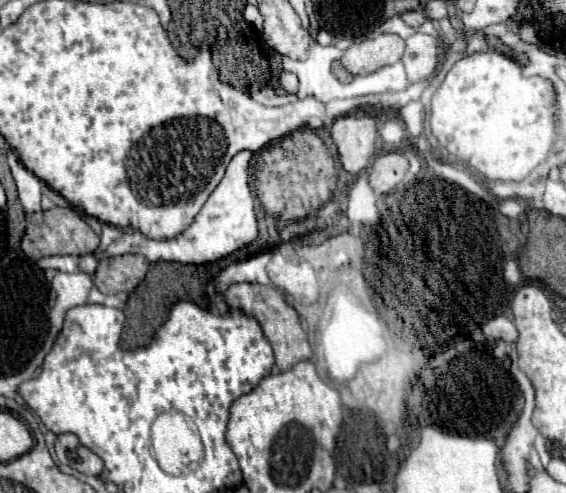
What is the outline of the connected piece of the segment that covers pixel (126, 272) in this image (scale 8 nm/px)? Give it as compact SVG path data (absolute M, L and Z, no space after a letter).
M140 254L102 258L92 282L102 292L132 292L146 276L148 260Z

